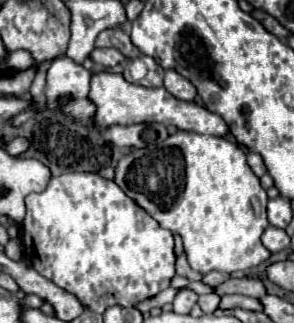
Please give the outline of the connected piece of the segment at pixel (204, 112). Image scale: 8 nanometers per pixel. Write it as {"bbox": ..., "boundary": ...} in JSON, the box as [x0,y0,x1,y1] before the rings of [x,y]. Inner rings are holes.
{"bbox":[90,70,230,136],"boundary":[[[98,70],[92,74],[90,82],[90,100],[96,104],[94,126],[112,126],[112,124],[136,124],[136,122],[160,122],[164,126],[176,126],[178,130],[198,132],[198,134],[214,134],[226,136],[230,134],[228,124],[222,116],[210,112],[208,108],[196,102],[184,102],[174,98],[166,88],[144,88],[138,84],[130,84],[122,78],[122,74],[110,74]]]}

